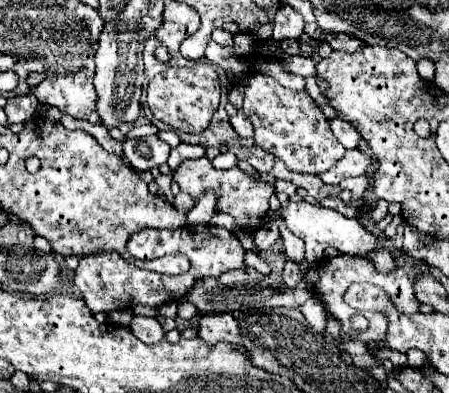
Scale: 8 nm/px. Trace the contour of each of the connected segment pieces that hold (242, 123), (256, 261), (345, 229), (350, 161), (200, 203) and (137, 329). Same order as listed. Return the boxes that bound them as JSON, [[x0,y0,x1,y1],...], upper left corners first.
[[230,111,254,137],[245,250,270,276],[270,201,396,273],[318,149,372,185],[186,191,218,225],[130,317,164,343]]

